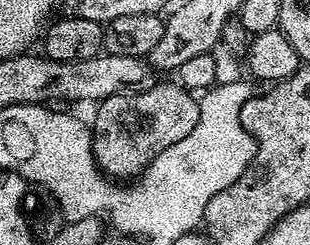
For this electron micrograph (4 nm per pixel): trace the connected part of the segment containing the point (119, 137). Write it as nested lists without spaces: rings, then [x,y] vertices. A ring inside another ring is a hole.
[[[156,81],[153,88],[136,94],[109,96],[98,103],[93,120],[96,163],[112,180],[131,180],[165,148],[185,140],[197,128],[199,98],[174,81]]]

